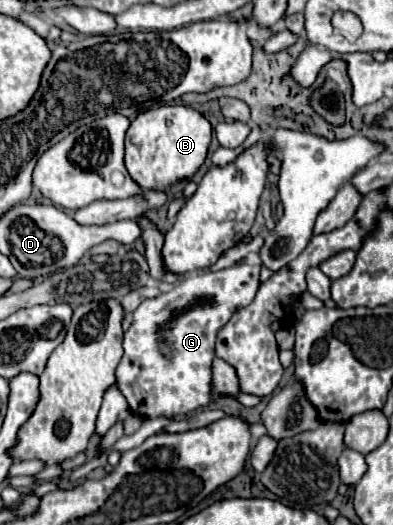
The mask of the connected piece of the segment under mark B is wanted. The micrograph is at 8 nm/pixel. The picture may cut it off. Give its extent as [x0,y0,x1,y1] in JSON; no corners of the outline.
[125,106,211,190]

